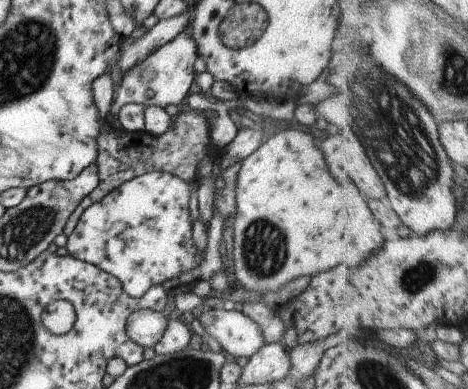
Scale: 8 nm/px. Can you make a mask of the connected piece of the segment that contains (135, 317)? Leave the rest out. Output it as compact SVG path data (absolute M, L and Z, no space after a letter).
M139 310L129 315L125 331L141 347L153 347L163 337L168 318L155 310Z

